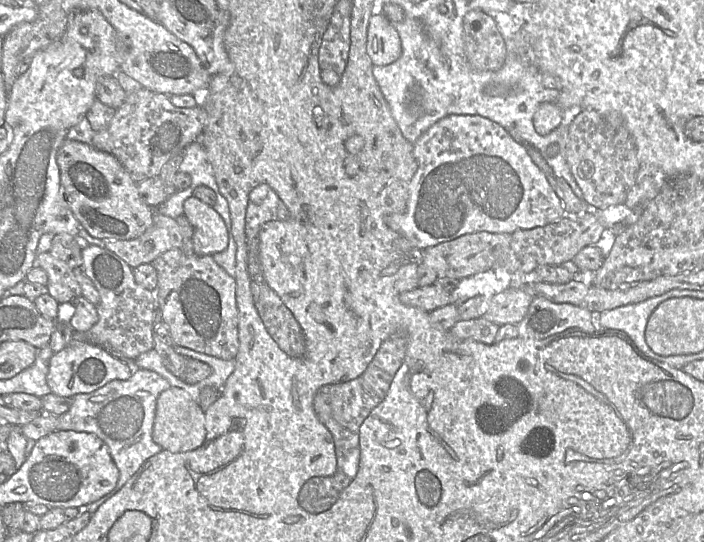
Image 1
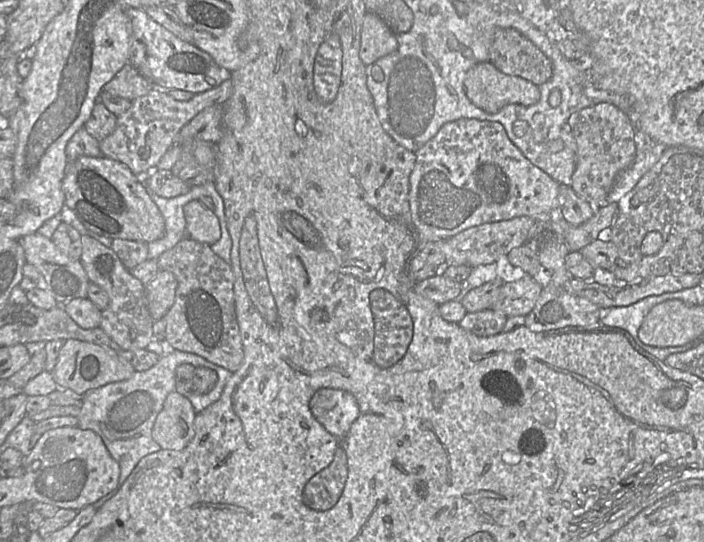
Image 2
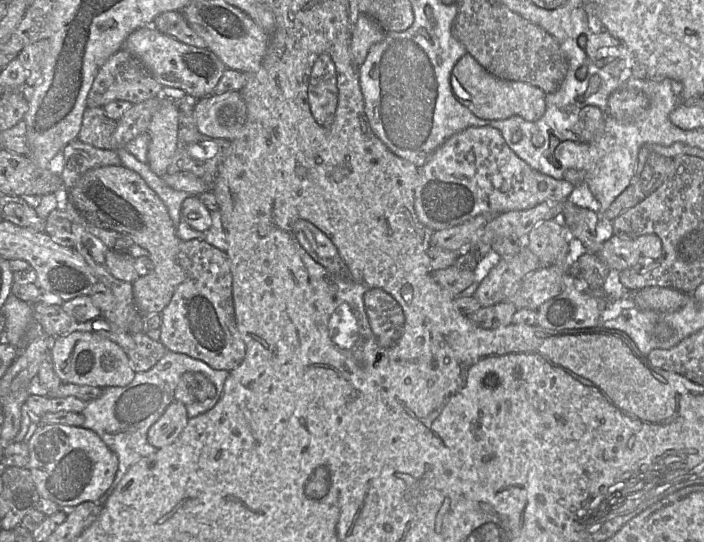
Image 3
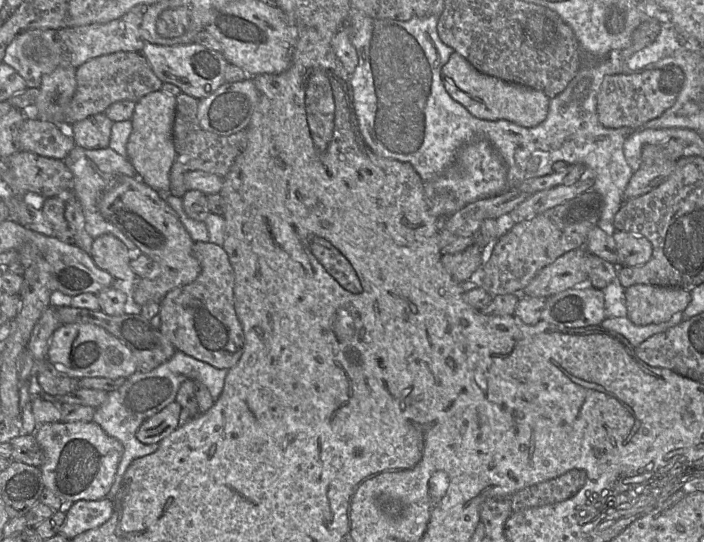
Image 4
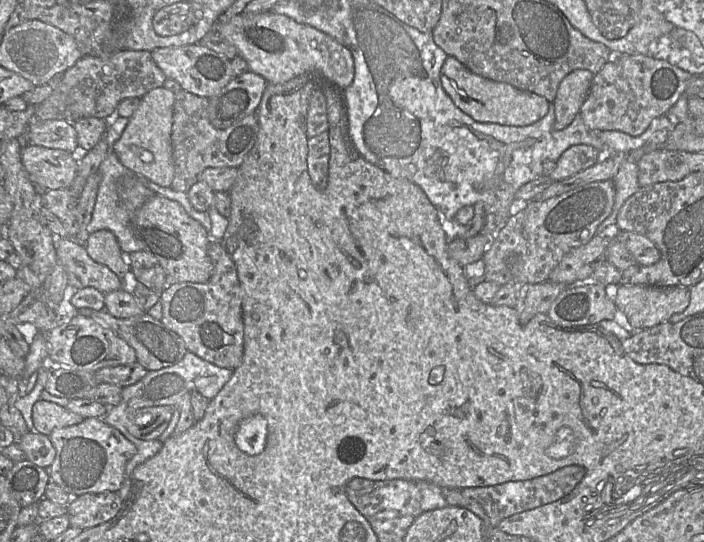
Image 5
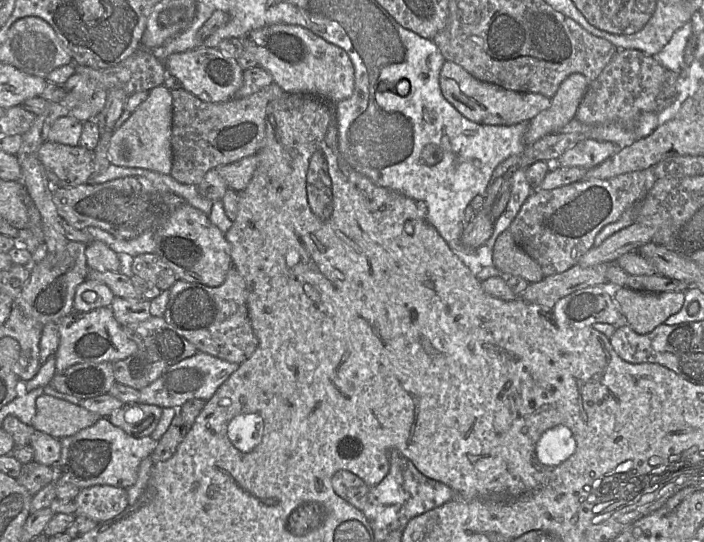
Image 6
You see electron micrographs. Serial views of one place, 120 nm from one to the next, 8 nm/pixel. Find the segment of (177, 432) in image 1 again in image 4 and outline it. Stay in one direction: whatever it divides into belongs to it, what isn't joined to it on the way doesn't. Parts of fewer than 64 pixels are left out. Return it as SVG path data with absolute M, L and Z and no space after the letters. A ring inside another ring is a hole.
M176 401L169 404L141 424L136 433L137 439L144 444L159 443L179 427L181 410Z

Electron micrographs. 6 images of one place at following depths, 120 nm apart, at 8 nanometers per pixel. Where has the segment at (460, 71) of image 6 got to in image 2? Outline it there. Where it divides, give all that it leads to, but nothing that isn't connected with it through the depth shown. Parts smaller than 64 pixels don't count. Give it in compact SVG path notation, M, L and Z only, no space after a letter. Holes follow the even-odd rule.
M490 62L478 63L467 71L464 90L475 106L488 113L496 113L508 104L531 106L540 99L540 91L535 84L506 75Z

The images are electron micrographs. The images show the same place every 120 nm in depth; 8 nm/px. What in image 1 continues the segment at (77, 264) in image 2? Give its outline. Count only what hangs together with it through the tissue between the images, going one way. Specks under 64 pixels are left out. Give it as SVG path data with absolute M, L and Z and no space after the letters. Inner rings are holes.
M50 252L37 255L36 266L47 273L47 291L59 303L69 303L82 295L76 271L65 262L54 258Z

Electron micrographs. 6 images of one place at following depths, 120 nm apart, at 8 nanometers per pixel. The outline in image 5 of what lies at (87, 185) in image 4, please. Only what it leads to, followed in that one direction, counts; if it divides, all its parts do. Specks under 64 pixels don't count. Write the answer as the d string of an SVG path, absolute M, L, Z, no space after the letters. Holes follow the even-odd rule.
M112 149L109 151L99 166L98 172L101 181L98 187L95 205L92 211L92 219L87 226L87 231L92 234L99 230L111 231L121 250L124 253L132 253L144 250L143 245L135 238L131 228L133 213L151 197L154 192L139 181L134 173L126 168L118 159Z

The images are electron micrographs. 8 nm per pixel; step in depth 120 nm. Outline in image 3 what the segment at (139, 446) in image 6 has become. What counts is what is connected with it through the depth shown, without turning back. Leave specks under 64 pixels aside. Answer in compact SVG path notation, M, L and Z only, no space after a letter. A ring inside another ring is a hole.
M46 424L39 426L28 441L28 468L40 497L52 500L63 510L73 509L87 501L98 499L111 486L119 466L118 456L92 430L82 426Z

